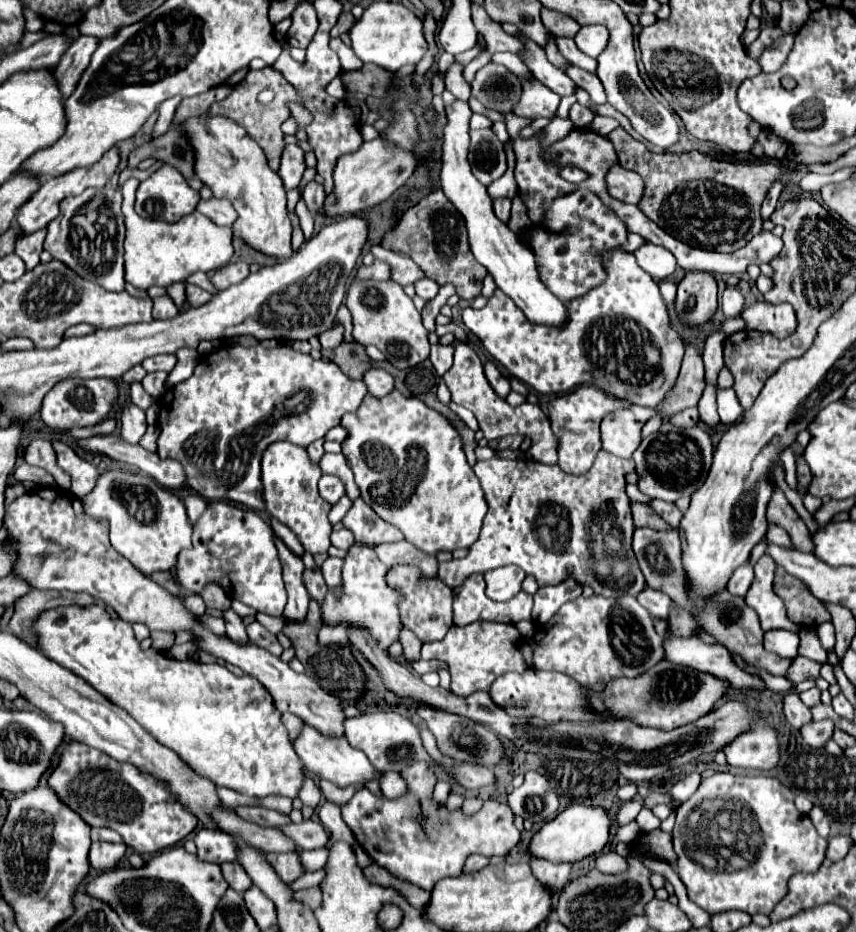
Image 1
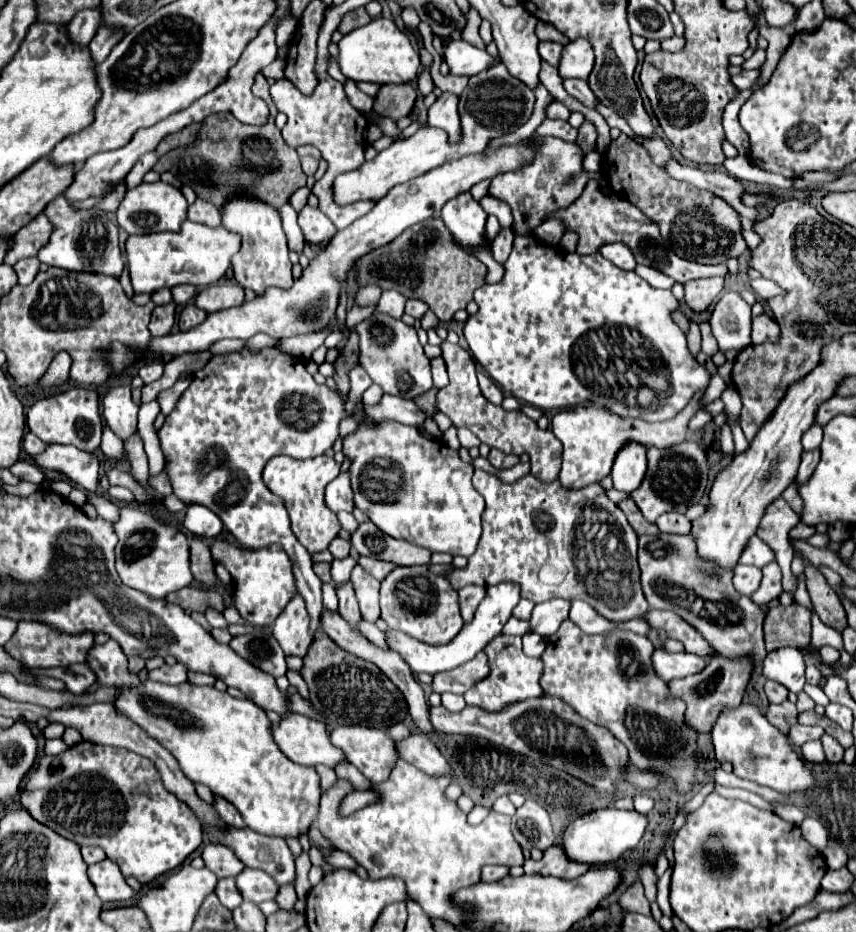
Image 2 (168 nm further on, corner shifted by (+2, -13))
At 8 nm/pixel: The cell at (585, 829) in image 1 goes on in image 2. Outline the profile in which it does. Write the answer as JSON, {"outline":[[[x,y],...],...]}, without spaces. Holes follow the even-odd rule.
{"outline":[[[603,808],[595,810],[573,824],[565,830],[565,852],[571,860],[585,862],[589,866],[599,866],[599,864],[609,864],[615,862],[623,852],[633,850],[639,840],[643,838],[643,832],[647,828],[647,816],[639,814],[635,810],[619,810],[619,808]]]}

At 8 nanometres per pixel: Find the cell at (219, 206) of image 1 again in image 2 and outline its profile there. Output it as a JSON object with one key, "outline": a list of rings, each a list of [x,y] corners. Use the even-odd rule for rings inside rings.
{"outline":[[[197,198],[197,200],[189,206],[187,218],[193,220],[193,222],[209,224],[209,226],[219,226],[219,224],[221,224],[221,214],[219,214],[219,210],[217,210],[211,202],[205,202],[205,200],[201,200],[201,198]]]}

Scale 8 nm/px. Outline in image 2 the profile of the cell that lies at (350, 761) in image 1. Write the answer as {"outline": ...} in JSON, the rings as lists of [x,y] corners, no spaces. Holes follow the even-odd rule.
{"outline":[[[289,712],[281,716],[279,722],[271,724],[271,734],[279,750],[289,760],[303,766],[315,766],[321,762],[333,768],[337,762],[345,760],[341,750],[331,744],[325,724],[315,718]]]}

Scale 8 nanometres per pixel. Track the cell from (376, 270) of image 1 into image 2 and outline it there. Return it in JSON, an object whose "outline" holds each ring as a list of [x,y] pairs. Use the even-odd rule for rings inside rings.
{"outline":[[[357,304],[347,312],[347,328],[349,330],[353,330],[355,328],[355,324],[359,322],[359,320],[365,320],[365,318],[369,318],[369,314],[373,312],[373,306],[369,306],[369,308],[359,308]]]}

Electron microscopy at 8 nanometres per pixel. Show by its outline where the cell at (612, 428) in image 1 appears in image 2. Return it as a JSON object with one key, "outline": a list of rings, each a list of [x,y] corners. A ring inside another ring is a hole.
{"outline":[[[629,444],[629,448],[623,448],[617,454],[617,460],[613,464],[613,488],[631,494],[637,490],[645,478],[647,472],[647,454],[641,444]]]}

